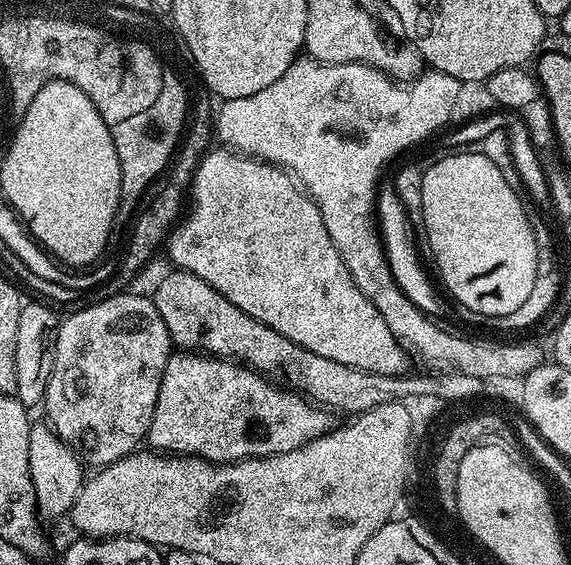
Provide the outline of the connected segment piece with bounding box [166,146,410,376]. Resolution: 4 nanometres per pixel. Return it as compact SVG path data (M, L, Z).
M224 146L214 148L205 151L204 155L200 157L196 171L192 174L190 207L180 223L168 235L166 252L168 248L169 258L176 263L173 265L185 272L198 274L198 278L202 278L202 282L214 286L214 290L218 290L218 294L222 294L230 302L234 302L234 306L238 306L238 310L250 314L250 318L254 318L274 330L278 330L278 334L290 338L290 342L301 344L302 347L314 354L322 354L322 358L330 358L339 364L345 364L351 368L357 368L363 372L373 372L374 374L400 376L407 373L409 371L409 353L397 342L394 334L390 334L390 330L386 326L386 318L382 318L382 314L378 314L374 302L370 302L370 298L366 298L366 294L362 294L362 290L358 290L358 286L354 282L350 270L346 270L346 262L342 262L342 258L326 230L326 222L322 222L322 214L311 196L300 187L299 183L285 169L277 165L268 164L265 160L254 160L239 155Z

